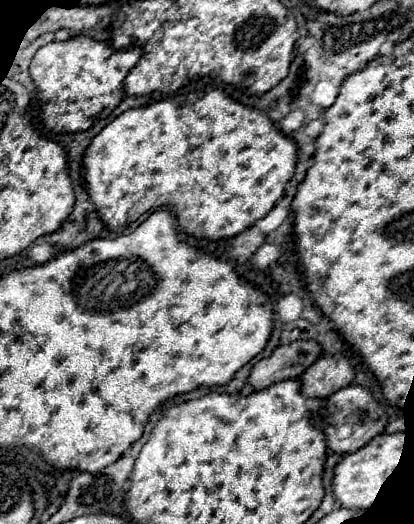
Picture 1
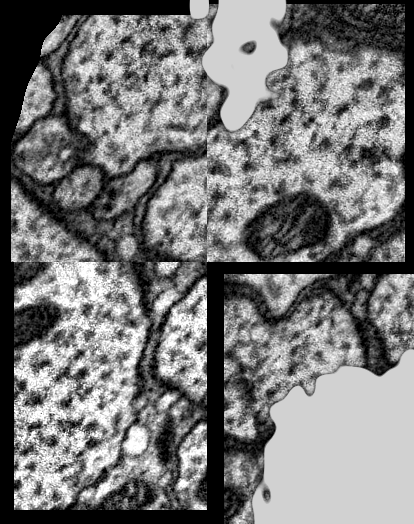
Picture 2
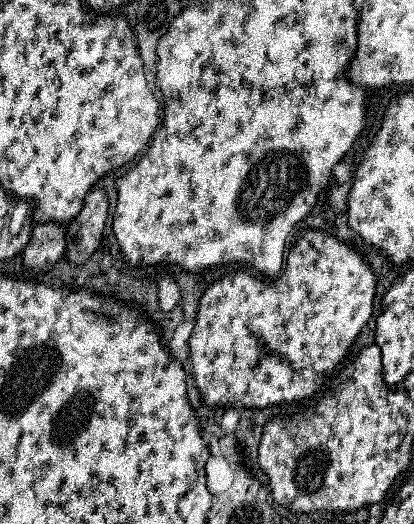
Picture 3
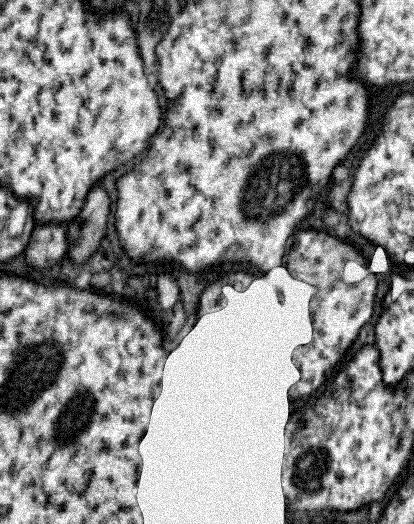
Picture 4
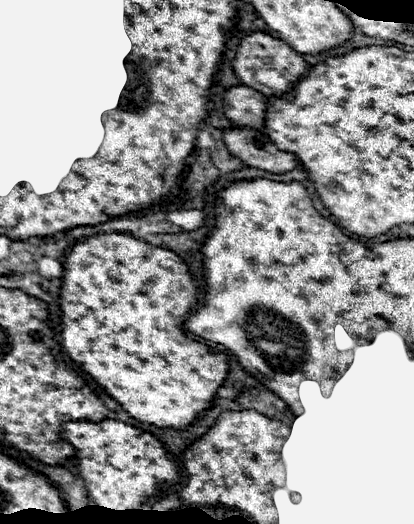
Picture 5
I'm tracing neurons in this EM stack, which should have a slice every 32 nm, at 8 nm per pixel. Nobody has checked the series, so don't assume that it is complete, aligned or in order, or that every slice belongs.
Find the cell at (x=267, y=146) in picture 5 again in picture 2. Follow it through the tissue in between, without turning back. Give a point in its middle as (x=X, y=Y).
(x=118, y=197)

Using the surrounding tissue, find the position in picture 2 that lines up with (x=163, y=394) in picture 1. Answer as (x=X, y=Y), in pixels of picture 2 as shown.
(x=216, y=128)

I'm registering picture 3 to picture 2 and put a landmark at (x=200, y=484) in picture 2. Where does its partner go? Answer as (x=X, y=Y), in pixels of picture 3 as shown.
(x=296, y=482)

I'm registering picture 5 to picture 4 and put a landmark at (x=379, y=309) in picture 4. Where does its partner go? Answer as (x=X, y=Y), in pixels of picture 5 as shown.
(x=139, y=427)

